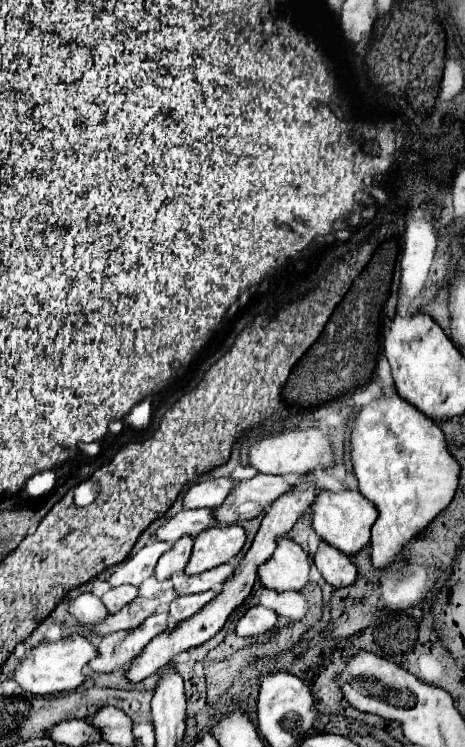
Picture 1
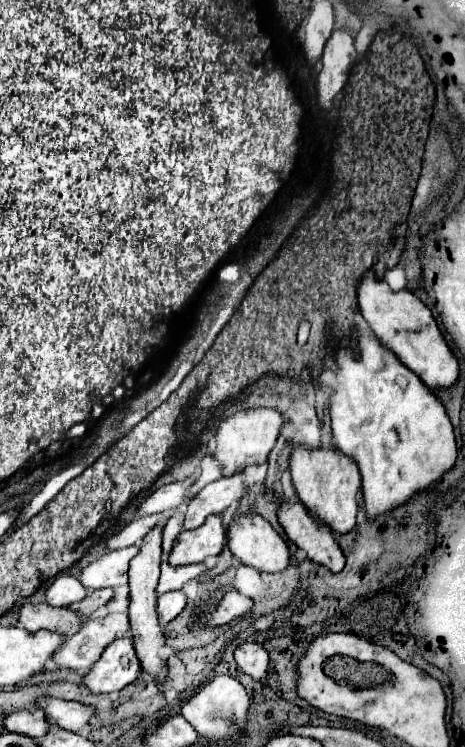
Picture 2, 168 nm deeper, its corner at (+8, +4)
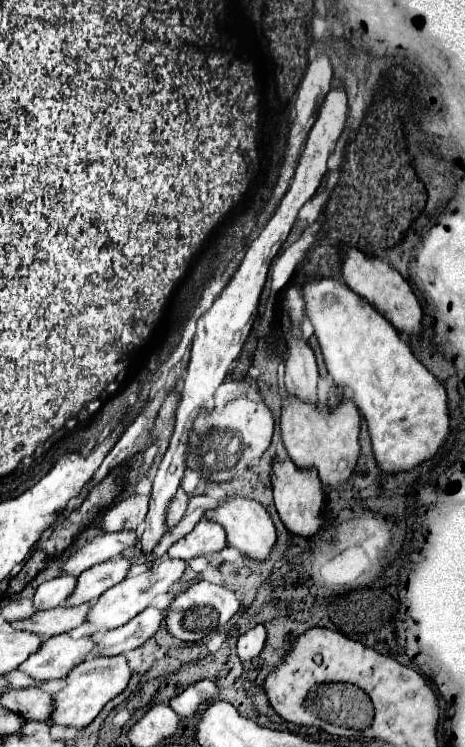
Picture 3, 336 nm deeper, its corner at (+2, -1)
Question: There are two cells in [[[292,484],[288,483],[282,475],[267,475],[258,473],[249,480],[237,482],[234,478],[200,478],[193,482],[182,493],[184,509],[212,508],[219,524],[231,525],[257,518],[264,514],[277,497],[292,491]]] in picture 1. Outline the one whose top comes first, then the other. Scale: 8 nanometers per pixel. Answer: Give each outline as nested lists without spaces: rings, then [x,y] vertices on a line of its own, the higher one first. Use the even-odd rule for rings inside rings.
[[[258,473],[249,480],[237,482],[232,492],[214,509],[219,524],[231,525],[257,518],[264,514],[277,497],[292,491],[292,484],[282,475]]]
[[[230,477],[200,478],[193,482],[182,493],[184,509],[212,508],[216,509],[224,502],[236,486],[236,480]]]

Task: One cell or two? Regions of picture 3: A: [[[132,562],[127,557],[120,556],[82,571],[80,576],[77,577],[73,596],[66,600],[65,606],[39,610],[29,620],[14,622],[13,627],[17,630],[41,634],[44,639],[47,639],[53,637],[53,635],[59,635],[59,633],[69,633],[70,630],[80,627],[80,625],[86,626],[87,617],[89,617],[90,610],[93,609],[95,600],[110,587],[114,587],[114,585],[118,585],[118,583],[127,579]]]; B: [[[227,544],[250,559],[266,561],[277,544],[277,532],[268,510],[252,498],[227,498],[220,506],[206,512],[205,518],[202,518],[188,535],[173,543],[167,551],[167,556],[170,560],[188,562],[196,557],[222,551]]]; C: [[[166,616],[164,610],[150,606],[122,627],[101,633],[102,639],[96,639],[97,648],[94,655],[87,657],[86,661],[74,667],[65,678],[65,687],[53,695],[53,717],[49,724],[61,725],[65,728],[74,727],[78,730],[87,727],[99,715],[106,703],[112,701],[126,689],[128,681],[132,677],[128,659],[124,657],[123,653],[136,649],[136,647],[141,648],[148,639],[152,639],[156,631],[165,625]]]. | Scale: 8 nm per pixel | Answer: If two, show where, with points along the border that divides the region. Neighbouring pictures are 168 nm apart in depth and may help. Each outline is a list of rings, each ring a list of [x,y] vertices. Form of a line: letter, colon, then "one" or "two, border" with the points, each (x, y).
A: two, border (94, 601), (90, 600), (76, 605), (65, 606)
B: two, border (204, 518), (213, 520), (223, 528), (227, 543)
C: two, border (94, 655), (108, 655), (122, 655)

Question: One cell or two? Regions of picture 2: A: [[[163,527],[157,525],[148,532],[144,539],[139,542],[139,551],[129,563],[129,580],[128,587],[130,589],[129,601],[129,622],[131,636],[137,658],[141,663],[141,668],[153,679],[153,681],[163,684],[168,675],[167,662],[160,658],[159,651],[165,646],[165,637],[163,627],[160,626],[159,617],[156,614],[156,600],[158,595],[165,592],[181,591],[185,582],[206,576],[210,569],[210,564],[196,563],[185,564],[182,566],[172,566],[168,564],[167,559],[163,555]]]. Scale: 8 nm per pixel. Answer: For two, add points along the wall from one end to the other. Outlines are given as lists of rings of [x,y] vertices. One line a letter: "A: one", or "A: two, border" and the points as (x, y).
A: two, border (164, 557), (160, 562), (160, 573), (155, 586), (155, 591), (158, 594)

